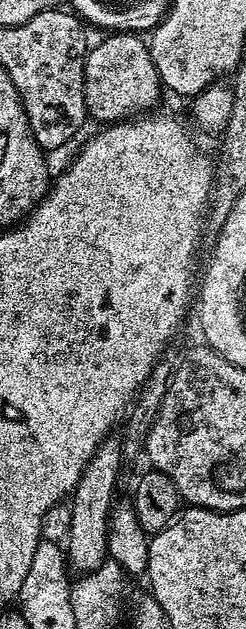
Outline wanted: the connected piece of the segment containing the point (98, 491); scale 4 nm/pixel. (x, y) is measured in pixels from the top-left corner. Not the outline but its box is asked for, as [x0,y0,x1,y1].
[67,437,123,573]

